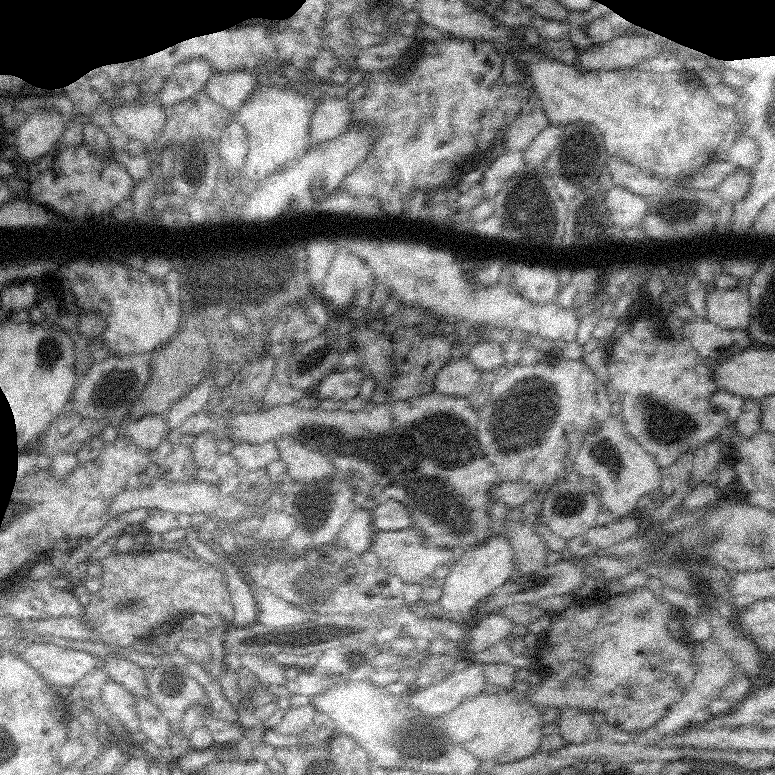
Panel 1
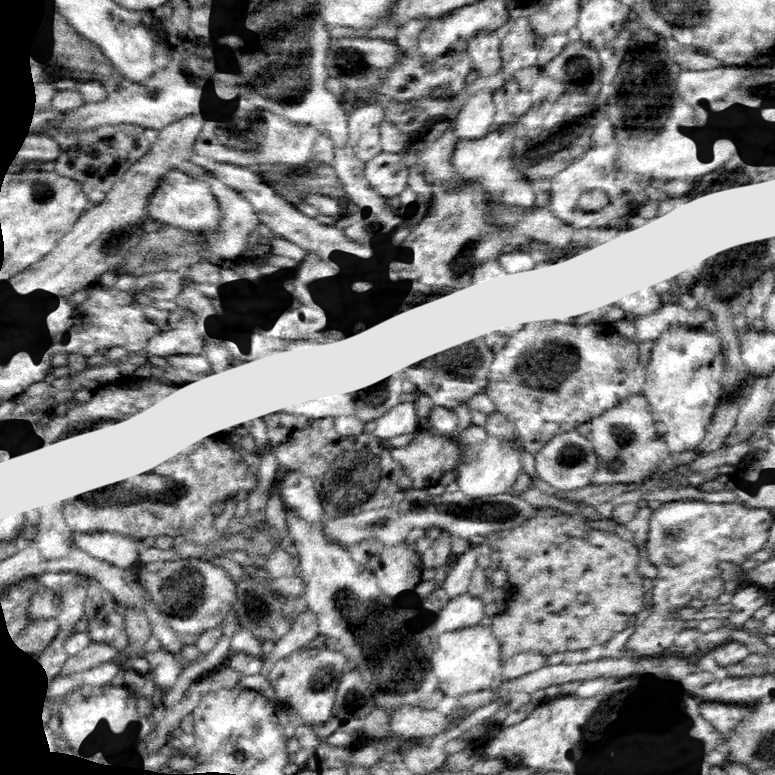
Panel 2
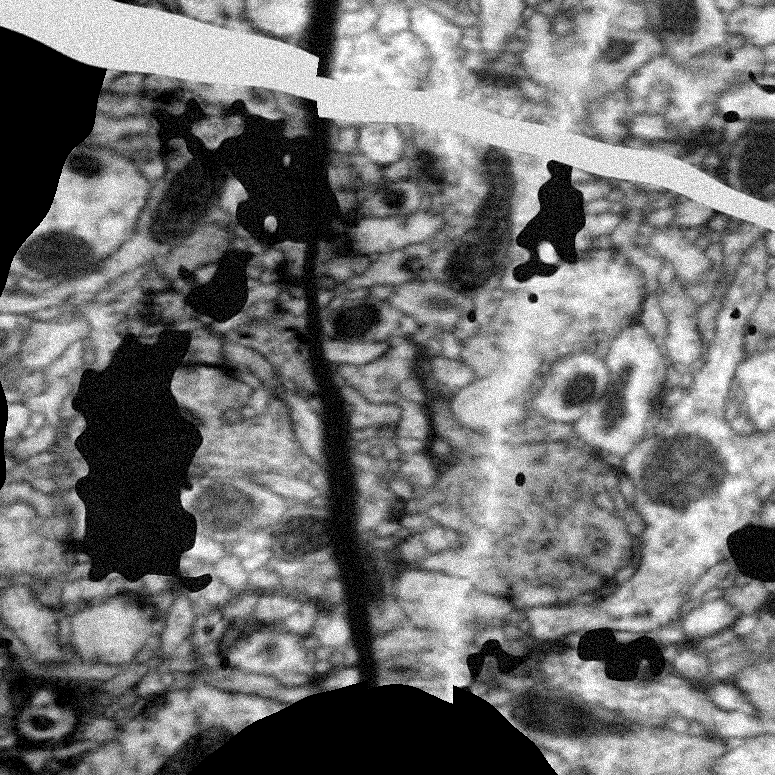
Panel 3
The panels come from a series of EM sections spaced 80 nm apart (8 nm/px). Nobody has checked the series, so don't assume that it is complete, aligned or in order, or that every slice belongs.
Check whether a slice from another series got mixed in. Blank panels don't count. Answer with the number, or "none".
none

